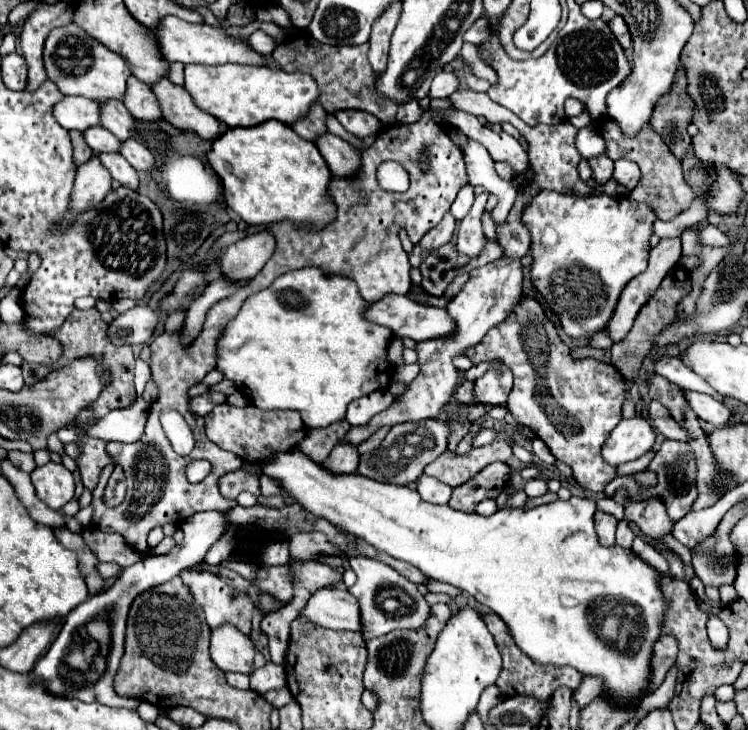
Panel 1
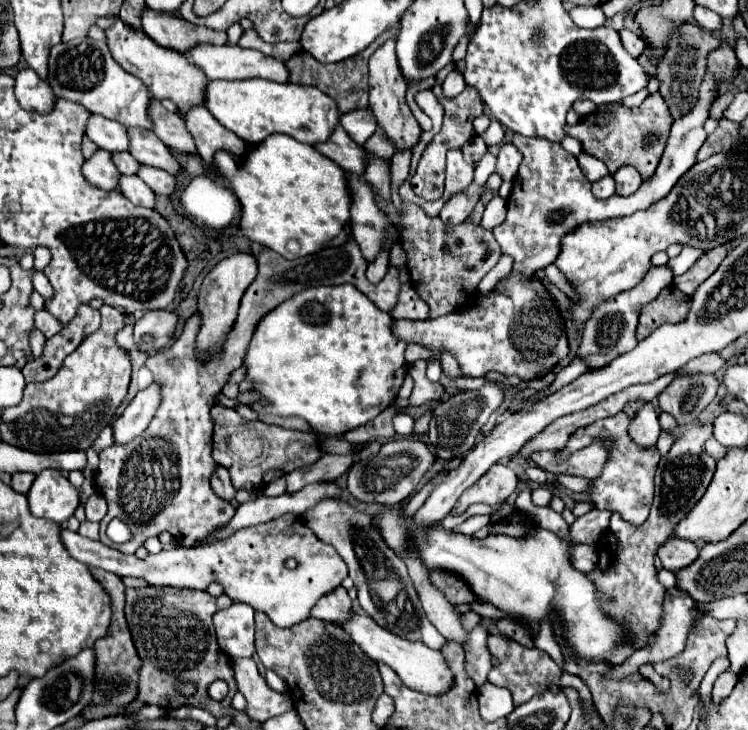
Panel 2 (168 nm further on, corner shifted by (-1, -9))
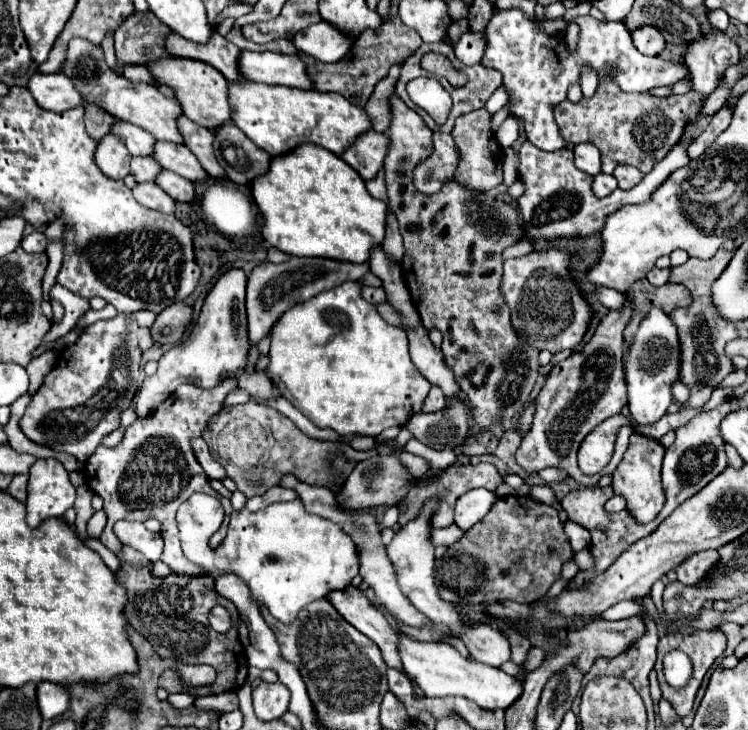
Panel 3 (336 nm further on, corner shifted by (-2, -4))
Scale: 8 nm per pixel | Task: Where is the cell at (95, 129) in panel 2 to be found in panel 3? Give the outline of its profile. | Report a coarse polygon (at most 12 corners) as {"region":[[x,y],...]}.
{"region":[[129,122],[111,132],[125,140],[131,156],[151,156],[153,134]]}

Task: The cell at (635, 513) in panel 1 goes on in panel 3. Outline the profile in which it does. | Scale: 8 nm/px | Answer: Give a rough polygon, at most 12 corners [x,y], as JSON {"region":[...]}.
{"region":[[717,552],[693,554],[675,572],[685,586],[697,586],[717,564]]}

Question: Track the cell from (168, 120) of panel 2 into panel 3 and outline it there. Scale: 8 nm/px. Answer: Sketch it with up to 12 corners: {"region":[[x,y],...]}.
{"region":[[187,116],[177,120],[185,146],[199,158],[207,174],[227,174],[213,154],[213,132]]}

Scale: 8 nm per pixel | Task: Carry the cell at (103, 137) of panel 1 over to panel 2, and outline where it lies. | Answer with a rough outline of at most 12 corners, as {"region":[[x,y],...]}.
{"region":[[128,151],[112,153],[120,173],[134,175],[140,163]]}

